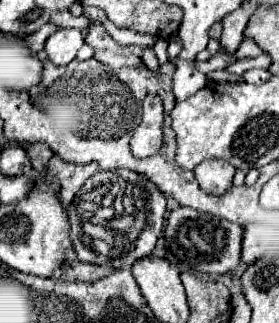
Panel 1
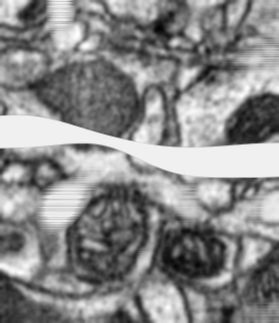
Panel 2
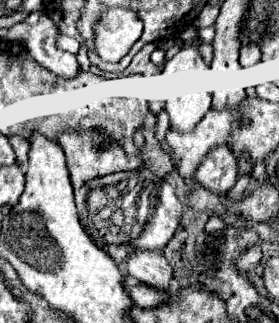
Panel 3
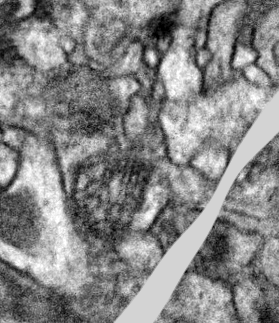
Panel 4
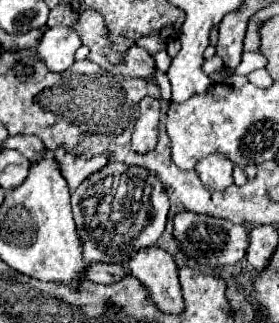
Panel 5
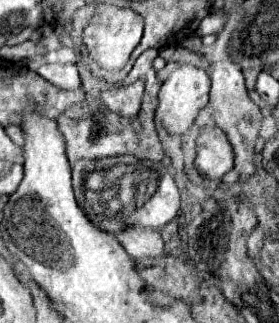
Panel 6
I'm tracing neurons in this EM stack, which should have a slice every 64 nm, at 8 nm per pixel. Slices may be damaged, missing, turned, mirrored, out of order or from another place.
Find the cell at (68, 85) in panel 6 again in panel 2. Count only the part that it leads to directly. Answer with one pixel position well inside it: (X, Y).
(67, 37)

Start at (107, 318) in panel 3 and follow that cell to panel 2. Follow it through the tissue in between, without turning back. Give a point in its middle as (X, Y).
(15, 250)

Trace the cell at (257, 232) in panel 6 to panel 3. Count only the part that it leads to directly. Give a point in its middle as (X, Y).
(246, 262)

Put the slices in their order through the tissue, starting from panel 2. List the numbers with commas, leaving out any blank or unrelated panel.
2, 1, 5, 4, 3, 6

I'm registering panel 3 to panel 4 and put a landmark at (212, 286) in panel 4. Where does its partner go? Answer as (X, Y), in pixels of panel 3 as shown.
(207, 300)

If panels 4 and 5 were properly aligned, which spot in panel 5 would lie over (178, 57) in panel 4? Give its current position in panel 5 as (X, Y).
(187, 64)

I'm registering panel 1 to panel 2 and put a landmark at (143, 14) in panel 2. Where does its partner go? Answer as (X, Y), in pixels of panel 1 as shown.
(143, 20)

